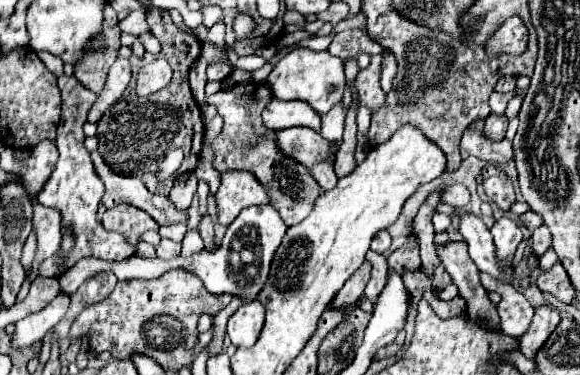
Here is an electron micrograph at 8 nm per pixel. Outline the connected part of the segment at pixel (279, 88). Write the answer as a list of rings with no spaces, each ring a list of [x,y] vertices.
[[[293,48],[287,56],[283,56],[273,72],[267,78],[267,84],[273,90],[275,98],[281,100],[303,100],[309,106],[313,106],[319,114],[329,112],[331,104],[343,98],[345,88],[345,72],[343,72],[343,60],[337,56],[331,56],[329,50],[315,52],[311,48]]]

